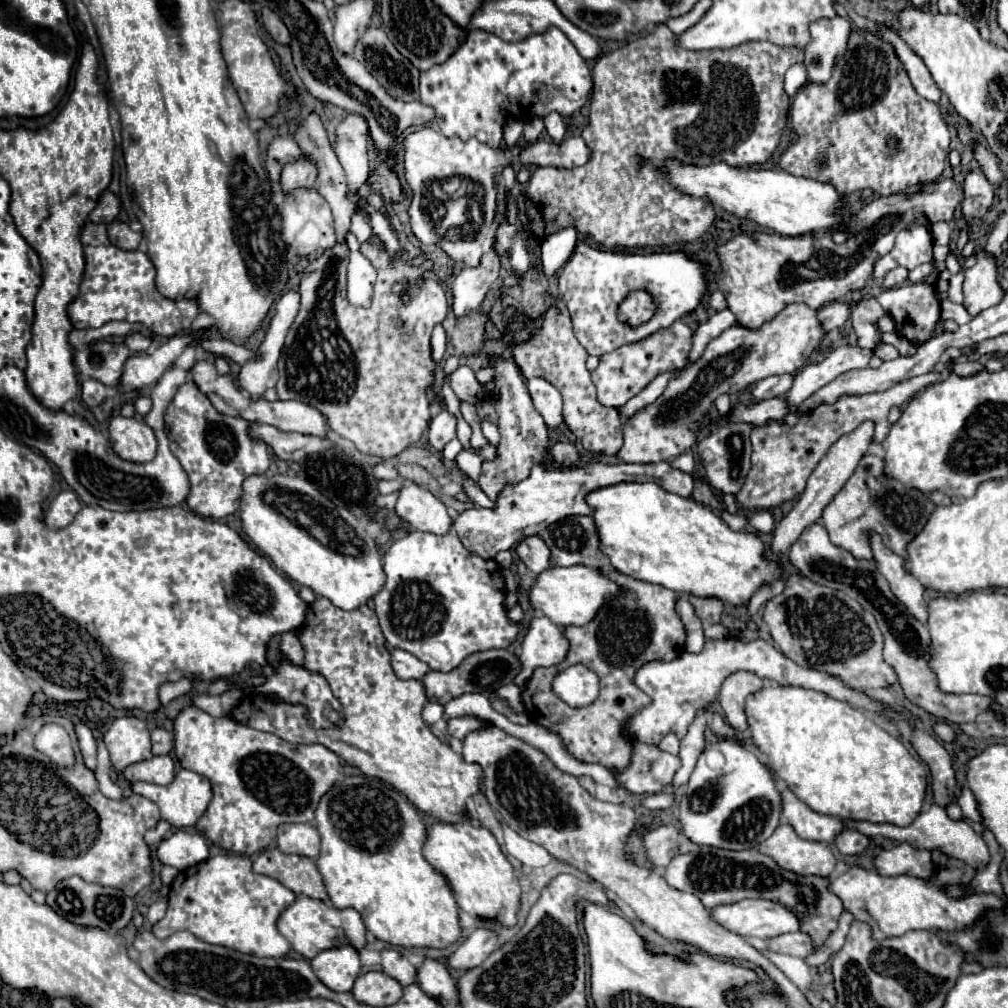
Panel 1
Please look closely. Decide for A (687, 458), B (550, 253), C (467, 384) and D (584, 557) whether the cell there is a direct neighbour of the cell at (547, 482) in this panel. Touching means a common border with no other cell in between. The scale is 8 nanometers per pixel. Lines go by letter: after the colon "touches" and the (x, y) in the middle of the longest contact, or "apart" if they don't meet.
A: touches (679, 469)
B: apart
C: apart
D: touches (564, 518)

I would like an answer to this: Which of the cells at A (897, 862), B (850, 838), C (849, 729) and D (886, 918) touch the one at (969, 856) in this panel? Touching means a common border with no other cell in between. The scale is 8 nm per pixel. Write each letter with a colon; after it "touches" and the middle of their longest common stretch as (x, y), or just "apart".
A: touches (915, 846)
B: touches (860, 832)
C: touches (885, 822)
D: touches (966, 863)

